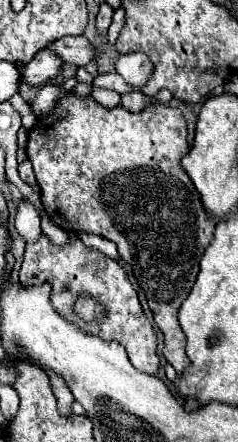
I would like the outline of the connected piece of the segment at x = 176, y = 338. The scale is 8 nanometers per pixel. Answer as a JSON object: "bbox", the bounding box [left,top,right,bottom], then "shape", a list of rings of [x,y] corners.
{"bbox":[26,91,214,373],"shape":[[[60,91],[54,111],[38,117],[36,127],[30,129],[28,137],[26,155],[34,165],[46,213],[66,231],[94,233],[118,245],[120,259],[130,265],[136,281],[142,281],[142,291],[154,315],[154,323],[164,335],[162,355],[176,373],[182,373],[190,361],[184,353],[184,335],[178,327],[176,313],[196,281],[200,257],[214,233],[214,223],[206,217],[198,191],[180,165],[180,159],[188,151],[188,131],[182,111],[152,103],[140,113],[130,113],[122,105],[106,109],[90,95],[82,97],[74,91]]]}

